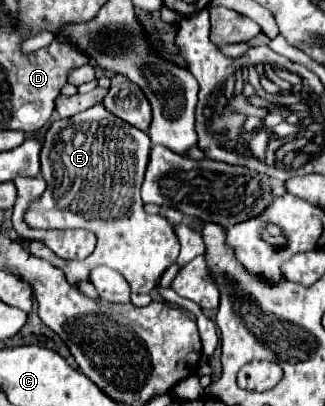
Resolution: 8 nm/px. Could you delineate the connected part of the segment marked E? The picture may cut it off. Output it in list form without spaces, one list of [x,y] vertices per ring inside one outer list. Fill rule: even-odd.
[[[94,105],[70,119],[58,119],[50,125],[44,137],[44,145],[40,151],[42,163],[42,177],[46,179],[48,187],[40,201],[30,205],[26,213],[26,223],[40,229],[86,229],[96,235],[96,249],[82,261],[66,261],[58,259],[42,241],[30,241],[30,253],[40,257],[54,267],[62,269],[70,283],[80,279],[88,279],[90,271],[98,265],[106,265],[110,269],[120,271],[126,281],[130,283],[134,293],[150,293],[160,275],[168,265],[172,265],[178,257],[180,243],[174,235],[170,221],[162,215],[148,215],[140,205],[140,185],[144,181],[144,171],[148,165],[148,151],[150,151],[150,137],[140,129],[124,123],[116,115],[108,113],[104,105]]]

